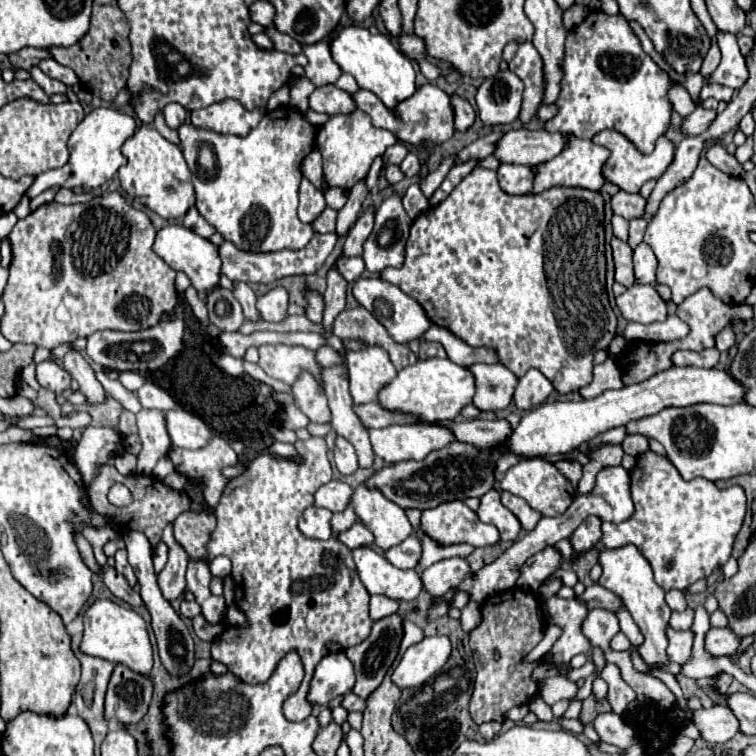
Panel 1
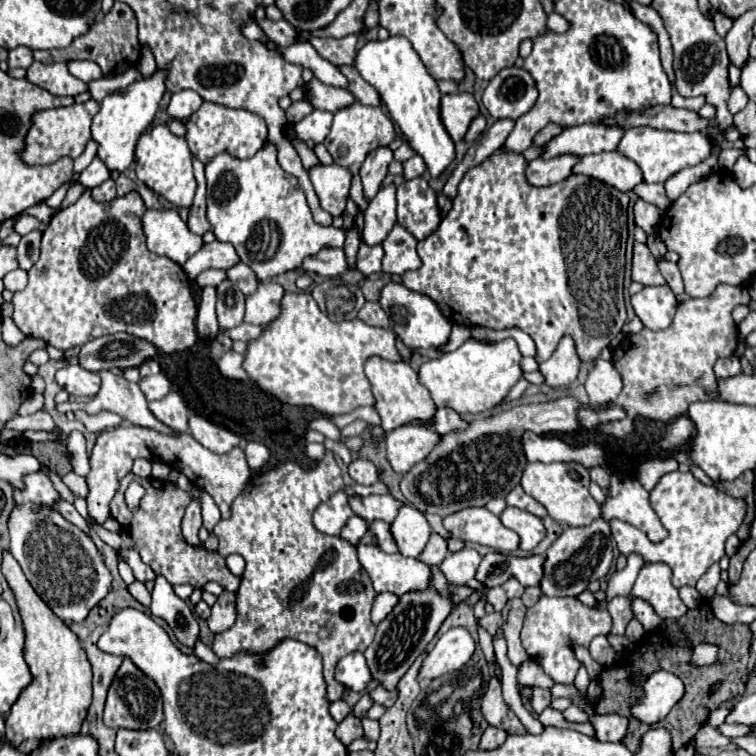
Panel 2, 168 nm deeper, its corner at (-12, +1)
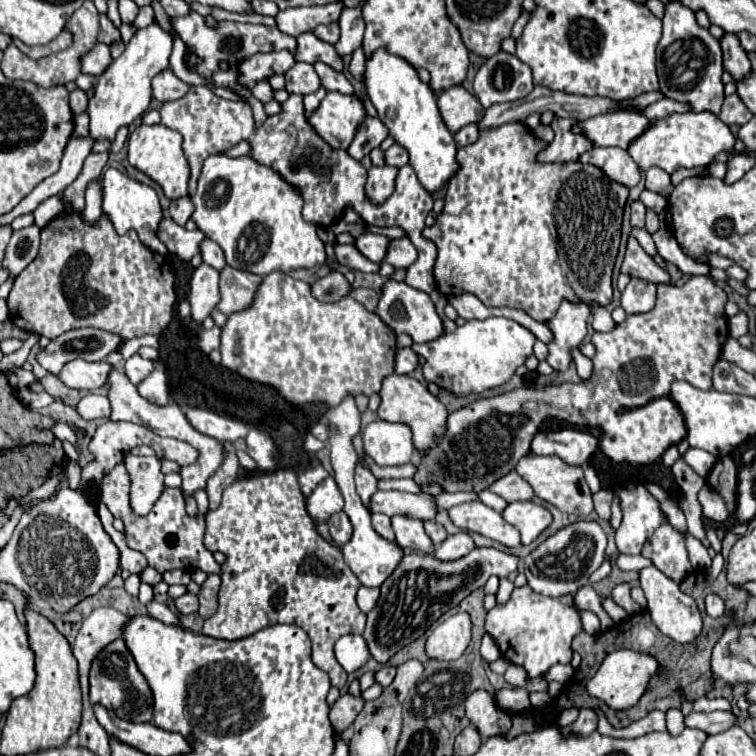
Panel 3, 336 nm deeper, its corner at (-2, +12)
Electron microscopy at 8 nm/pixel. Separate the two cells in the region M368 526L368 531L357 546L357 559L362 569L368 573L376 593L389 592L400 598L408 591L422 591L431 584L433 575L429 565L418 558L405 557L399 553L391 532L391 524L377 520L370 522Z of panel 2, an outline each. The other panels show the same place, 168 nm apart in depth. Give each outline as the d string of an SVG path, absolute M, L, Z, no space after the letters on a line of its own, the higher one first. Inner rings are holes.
M373 521L368 524L369 529L359 543L376 543L380 549L388 554L399 553L391 532L391 524L385 521Z
M359 543L357 559L360 561L362 569L368 573L376 593L389 592L400 598L408 591L422 591L422 589L428 587L428 584L431 584L433 575L429 565L418 558L405 557L402 553L388 554L380 549L376 543Z

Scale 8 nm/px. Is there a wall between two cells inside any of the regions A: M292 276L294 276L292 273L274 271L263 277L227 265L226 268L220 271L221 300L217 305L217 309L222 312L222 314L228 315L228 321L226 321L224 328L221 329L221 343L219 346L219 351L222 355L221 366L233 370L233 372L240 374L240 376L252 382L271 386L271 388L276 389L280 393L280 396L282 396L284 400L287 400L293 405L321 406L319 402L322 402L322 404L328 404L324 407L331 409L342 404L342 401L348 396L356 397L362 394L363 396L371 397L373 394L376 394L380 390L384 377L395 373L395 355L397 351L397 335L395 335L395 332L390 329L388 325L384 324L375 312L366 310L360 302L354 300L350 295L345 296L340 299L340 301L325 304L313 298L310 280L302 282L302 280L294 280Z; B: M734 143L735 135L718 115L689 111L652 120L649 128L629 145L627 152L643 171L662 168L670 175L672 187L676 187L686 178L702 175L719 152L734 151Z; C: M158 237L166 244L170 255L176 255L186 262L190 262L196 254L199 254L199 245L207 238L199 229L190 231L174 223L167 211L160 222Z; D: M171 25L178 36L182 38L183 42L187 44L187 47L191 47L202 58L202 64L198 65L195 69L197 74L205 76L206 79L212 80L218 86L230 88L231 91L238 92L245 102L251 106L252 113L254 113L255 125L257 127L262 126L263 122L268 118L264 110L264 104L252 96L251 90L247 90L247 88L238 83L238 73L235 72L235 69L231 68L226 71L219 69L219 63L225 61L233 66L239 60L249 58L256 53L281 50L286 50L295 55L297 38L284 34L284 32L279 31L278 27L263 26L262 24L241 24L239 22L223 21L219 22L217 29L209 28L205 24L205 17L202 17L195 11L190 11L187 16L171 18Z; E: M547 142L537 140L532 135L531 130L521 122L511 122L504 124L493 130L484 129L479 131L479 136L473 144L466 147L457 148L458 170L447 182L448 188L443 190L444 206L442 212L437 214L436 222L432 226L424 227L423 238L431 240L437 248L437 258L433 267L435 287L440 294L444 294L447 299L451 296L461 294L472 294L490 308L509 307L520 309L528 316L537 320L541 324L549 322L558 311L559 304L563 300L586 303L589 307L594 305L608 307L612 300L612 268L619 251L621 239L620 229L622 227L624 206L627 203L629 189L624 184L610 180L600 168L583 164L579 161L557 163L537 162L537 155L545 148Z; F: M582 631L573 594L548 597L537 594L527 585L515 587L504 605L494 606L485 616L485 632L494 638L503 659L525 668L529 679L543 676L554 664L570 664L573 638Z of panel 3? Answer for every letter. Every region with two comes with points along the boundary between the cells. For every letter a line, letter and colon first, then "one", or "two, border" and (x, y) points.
A: two, border (263, 277), (250, 305), (228, 315)
B: two, border (704, 167), (678, 167), (670, 175)
C: one
D: one
E: one
F: one

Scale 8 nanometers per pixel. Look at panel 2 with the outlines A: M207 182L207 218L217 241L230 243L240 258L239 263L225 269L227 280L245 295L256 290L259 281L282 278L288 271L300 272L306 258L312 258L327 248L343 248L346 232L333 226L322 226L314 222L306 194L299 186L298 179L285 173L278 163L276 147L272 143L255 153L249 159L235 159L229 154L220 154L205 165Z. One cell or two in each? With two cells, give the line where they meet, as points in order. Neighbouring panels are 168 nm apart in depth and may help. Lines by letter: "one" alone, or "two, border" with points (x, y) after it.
A: two, border (240, 262), (243, 262), (259, 280)

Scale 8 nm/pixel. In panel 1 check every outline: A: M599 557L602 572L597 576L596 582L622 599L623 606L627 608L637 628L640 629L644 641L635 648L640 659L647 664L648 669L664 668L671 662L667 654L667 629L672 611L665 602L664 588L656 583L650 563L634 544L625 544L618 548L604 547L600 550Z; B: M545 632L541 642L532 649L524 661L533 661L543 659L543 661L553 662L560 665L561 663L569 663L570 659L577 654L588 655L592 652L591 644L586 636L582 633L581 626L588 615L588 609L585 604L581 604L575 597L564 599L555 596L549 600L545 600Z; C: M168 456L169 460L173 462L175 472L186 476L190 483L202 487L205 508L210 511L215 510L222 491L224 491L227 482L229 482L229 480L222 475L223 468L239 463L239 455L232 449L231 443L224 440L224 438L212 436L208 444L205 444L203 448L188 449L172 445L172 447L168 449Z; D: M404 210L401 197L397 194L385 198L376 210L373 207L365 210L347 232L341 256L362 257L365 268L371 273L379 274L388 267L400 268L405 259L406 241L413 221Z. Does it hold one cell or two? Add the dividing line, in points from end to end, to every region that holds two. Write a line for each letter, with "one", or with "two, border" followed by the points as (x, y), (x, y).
A: one
B: two, border (546, 623), (550, 622), (559, 625), (561, 627), (561, 634), (543, 658)
C: one
D: two, border (375, 210), (371, 232), (362, 245), (362, 256)

